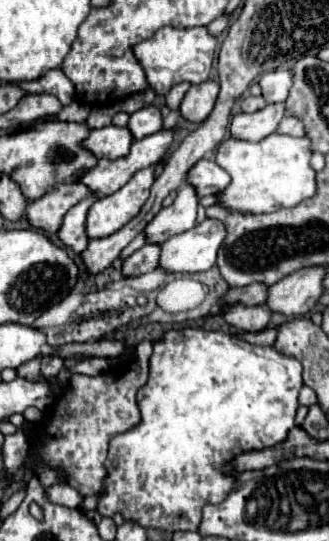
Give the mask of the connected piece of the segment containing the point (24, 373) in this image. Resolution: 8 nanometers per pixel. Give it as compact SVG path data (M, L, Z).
M39 354L37 358L29 360L27 364L21 364L17 368L17 376L25 378L25 380L31 380L31 382L39 382L41 358L43 358L43 354Z

